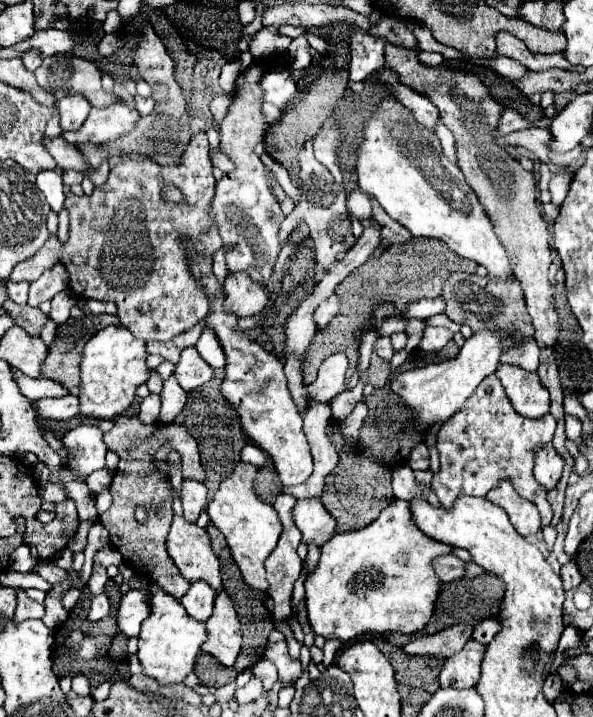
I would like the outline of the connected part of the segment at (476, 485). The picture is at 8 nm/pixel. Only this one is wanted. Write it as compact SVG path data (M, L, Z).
M489 375L479 383L475 393L465 401L461 413L455 413L445 421L439 431L437 449L441 455L441 471L433 477L433 491L439 497L443 509L451 509L455 497L473 495L485 497L499 481L511 481L515 491L537 505L541 516L541 528L549 525L553 517L549 510L549 501L545 489L533 477L535 465L535 447L545 445L553 439L557 423L553 415L539 419L519 417L507 399L501 381L495 375Z

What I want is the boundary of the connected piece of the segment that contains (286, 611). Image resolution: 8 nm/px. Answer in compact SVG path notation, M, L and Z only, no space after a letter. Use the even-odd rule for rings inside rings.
M281 493L281 495L277 497L275 505L273 505L275 511L279 513L279 521L281 521L281 525L283 525L283 533L281 533L281 537L279 537L277 547L275 547L273 553L265 559L267 581L269 581L267 595L269 595L269 597L273 599L273 603L275 603L275 611L273 611L275 621L289 621L289 617L291 617L291 593L293 593L293 585L295 585L295 581L297 581L297 577L299 577L299 573L301 573L301 567L303 567L303 561L301 561L299 555L297 555L297 547L299 547L299 543L301 543L301 533L299 533L299 529L297 529L297 525L295 525L295 521L293 521L293 515L291 515L295 503L297 503L295 497Z

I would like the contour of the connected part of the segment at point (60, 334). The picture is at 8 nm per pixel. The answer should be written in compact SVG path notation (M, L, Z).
M85 315L81 319L69 319L67 323L59 325L55 343L49 349L47 359L43 363L43 377L53 379L53 381L65 385L71 395L79 395L79 361L81 361L83 347L95 335L95 327L97 327L97 331L101 331L103 327L107 327L111 323L119 325L119 319L115 315Z

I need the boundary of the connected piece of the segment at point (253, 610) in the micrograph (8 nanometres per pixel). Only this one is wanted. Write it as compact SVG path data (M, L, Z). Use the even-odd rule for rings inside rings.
M209 521L209 527L207 527L207 533L209 533L209 537L211 537L211 543L213 543L213 551L215 551L215 555L219 557L219 561L221 561L221 575L223 575L223 589L229 593L229 597L233 599L233 603L235 603L235 609L237 609L237 615L239 615L239 621L241 621L241 629L243 629L243 647L241 647L241 653L239 653L239 657L237 657L237 661L235 661L235 669L237 671L245 671L245 669L249 669L249 667L253 667L261 657L263 657L263 651L265 651L265 645L267 645L267 637L269 637L269 633L275 629L275 625L273 625L273 617L271 617L271 613L269 613L269 609L265 607L265 593L261 593L261 591L255 591L255 589L251 589L245 581L243 581L243 577L241 577L241 573L239 573L239 567L235 565L235 561L233 561L233 557L231 557L231 553L229 553L229 547L227 547L227 543L225 543L225 537L215 529L215 525Z

